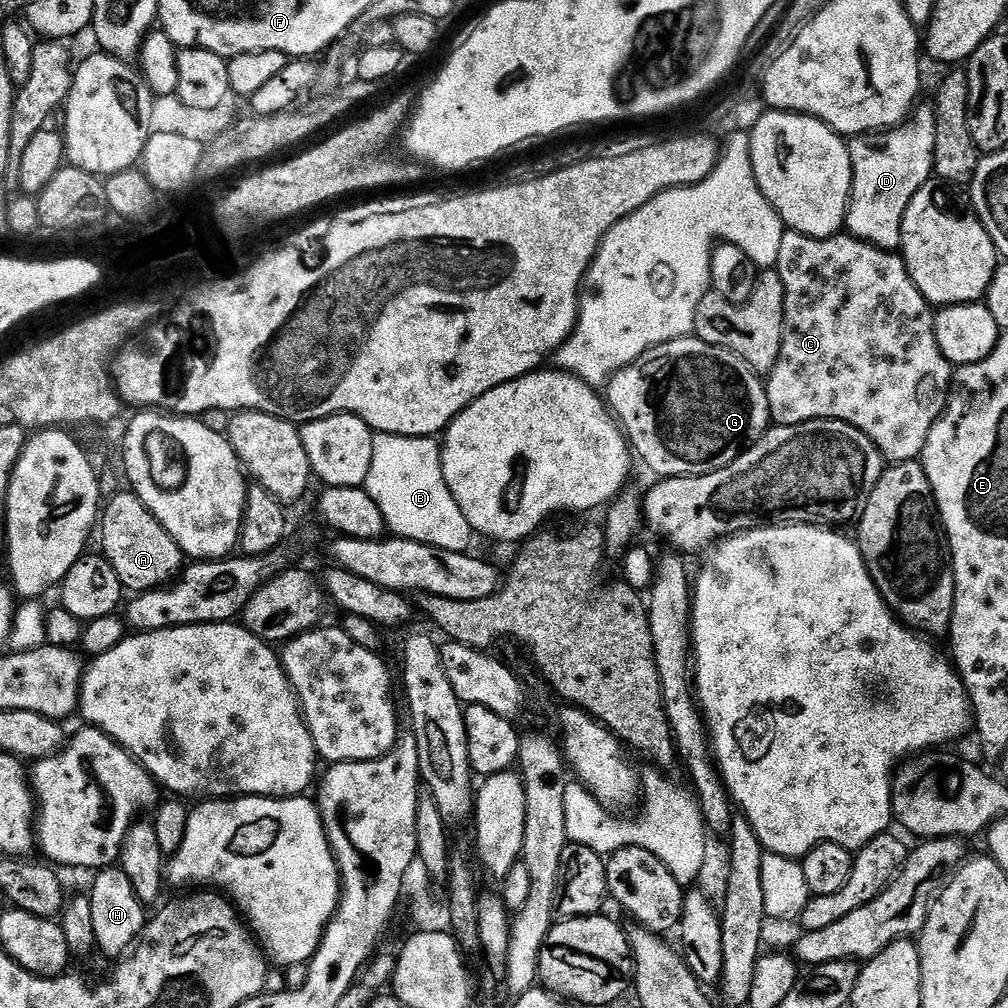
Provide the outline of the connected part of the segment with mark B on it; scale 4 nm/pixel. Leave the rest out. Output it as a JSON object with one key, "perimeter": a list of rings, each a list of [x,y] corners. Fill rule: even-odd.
{"perimeter":[[[374,435],[374,458],[364,491],[374,498],[387,531],[401,540],[413,540],[438,550],[468,552],[474,533],[442,474],[441,445],[431,436]]]}

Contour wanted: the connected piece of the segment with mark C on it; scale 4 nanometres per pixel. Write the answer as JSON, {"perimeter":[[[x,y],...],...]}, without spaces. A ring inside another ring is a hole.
{"perimeter":[[[785,231],[782,246],[778,250],[778,258],[774,271],[782,278],[784,287],[784,325],[782,326],[782,350],[778,354],[778,362],[766,376],[768,389],[768,405],[772,411],[772,424],[776,426],[798,426],[811,420],[841,420],[866,434],[870,442],[880,451],[885,461],[901,464],[907,460],[923,457],[926,438],[930,438],[930,430],[948,407],[948,398],[952,388],[953,365],[949,364],[938,346],[936,337],[936,317],[933,305],[914,286],[908,268],[904,265],[903,255],[886,252],[865,244],[851,234],[837,234],[826,238],[803,236],[801,232]]]}

